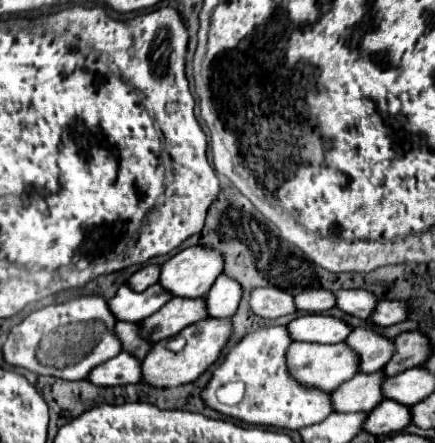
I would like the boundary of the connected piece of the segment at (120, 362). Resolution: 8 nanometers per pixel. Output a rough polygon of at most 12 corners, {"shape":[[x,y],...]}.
{"shape":[[129,352],[99,364],[89,380],[123,386],[143,380],[141,360]]}

